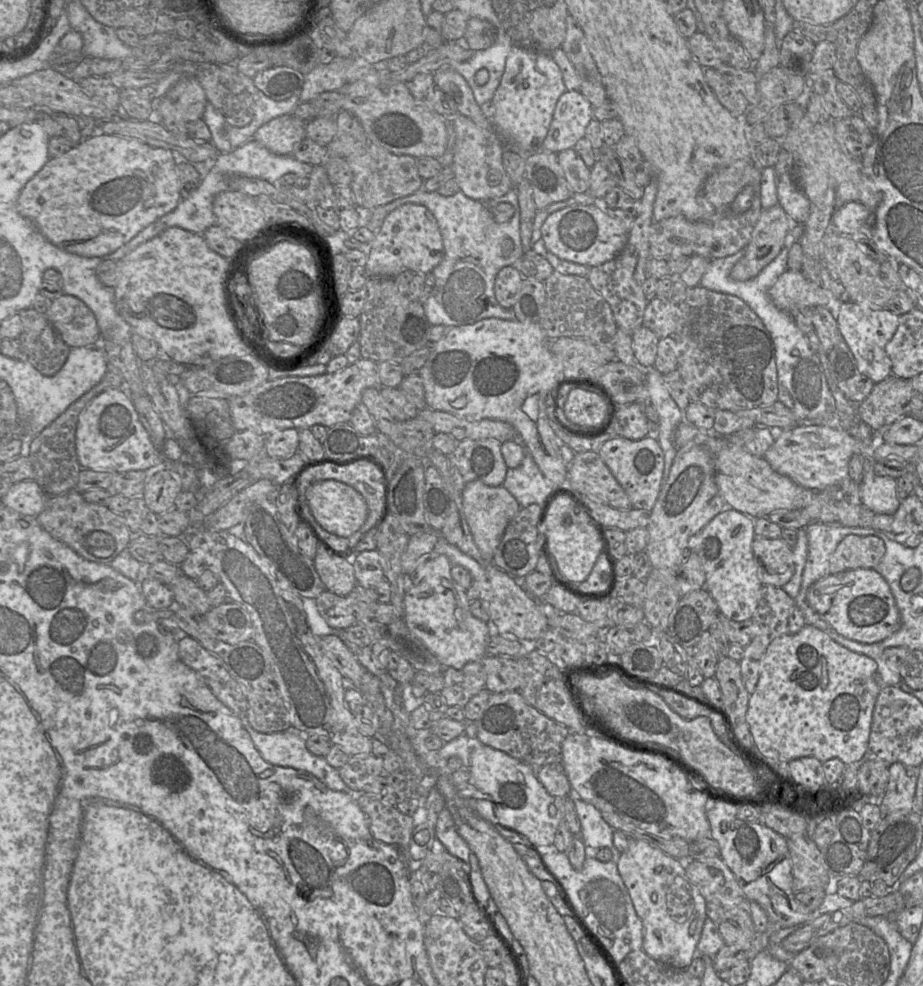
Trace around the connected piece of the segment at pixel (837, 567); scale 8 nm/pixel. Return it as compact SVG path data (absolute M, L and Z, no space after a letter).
M847 535L830 557L829 572L875 569L885 552L884 541L876 536Z

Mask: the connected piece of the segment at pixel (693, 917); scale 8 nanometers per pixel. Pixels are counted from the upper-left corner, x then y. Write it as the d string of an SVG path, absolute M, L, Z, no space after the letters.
M632 839L629 847L619 854L617 869L628 890L634 909L643 923L642 950L656 961L686 969L696 955L697 944L706 921L707 901L691 882L685 871L685 861L673 858L644 840Z

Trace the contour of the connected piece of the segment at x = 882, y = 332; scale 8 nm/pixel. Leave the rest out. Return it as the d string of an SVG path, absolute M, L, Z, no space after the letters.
M853 301L842 302L836 316L839 330L852 351L860 371L878 383L892 375L892 364L886 352L886 345L894 336L899 316L886 307L875 307Z

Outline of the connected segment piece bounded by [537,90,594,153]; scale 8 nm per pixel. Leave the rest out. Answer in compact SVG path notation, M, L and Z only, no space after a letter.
M566 91L557 101L546 138L537 151L560 153L574 148L594 118L593 106L579 91Z

